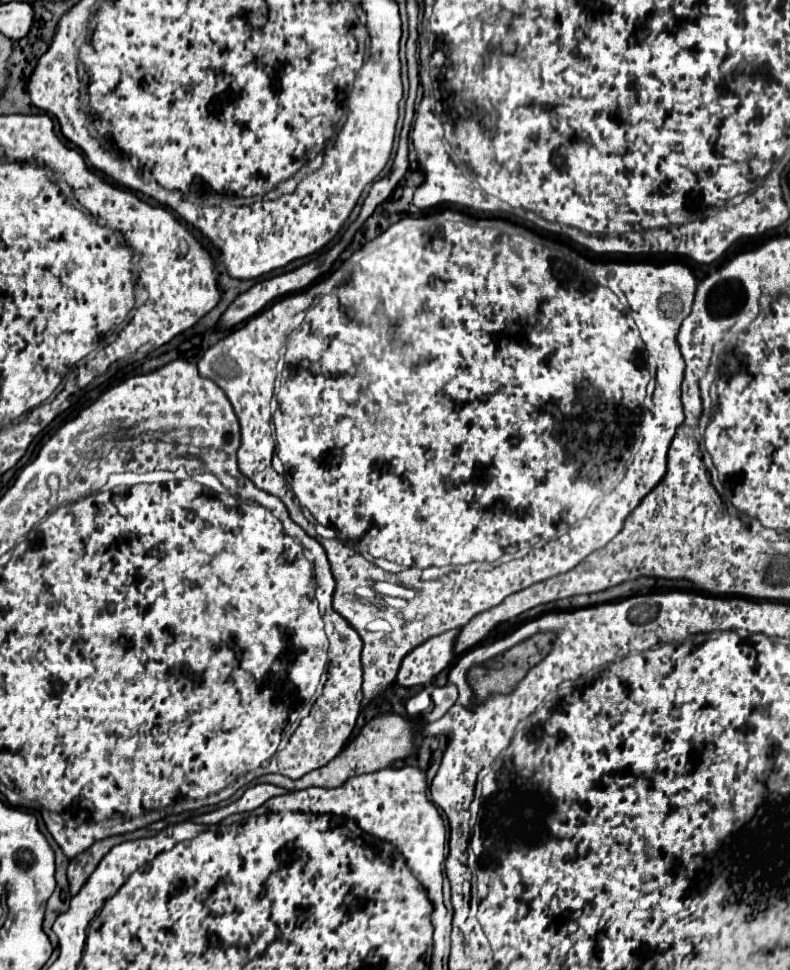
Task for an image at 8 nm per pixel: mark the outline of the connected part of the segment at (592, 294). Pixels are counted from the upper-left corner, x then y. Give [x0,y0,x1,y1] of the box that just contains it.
[198,210,698,707]

